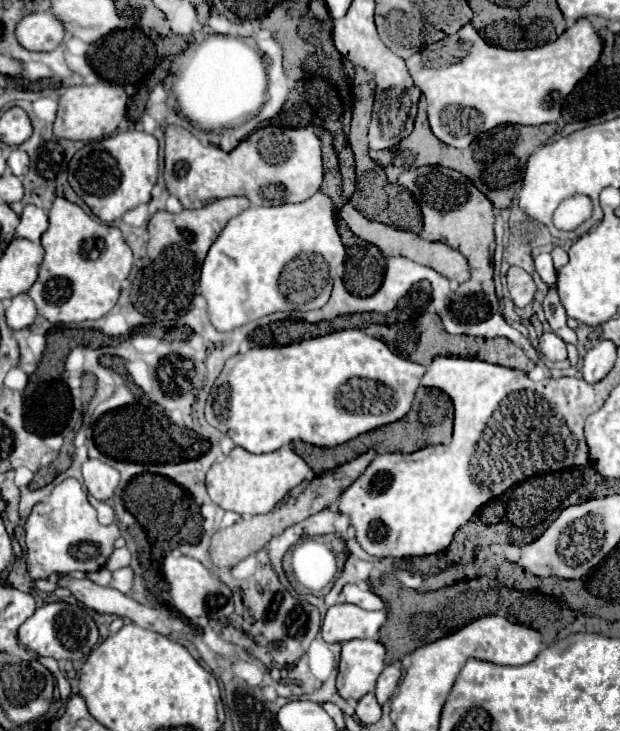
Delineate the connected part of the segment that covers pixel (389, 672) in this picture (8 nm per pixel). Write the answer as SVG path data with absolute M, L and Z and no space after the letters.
M388 664L388 666L382 670L382 674L380 674L380 678L378 678L378 684L376 684L376 698L378 698L380 704L384 704L384 702L390 700L390 696L394 694L394 690L396 690L396 686L398 686L400 674L402 674L402 672L400 672L398 664Z

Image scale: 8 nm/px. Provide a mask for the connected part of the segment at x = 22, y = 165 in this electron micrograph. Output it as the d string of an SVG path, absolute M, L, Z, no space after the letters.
M12 148L12 154L10 154L10 158L8 158L8 166L10 166L10 170L12 170L18 178L22 178L22 176L28 174L30 158L28 158L28 154L26 154L24 150Z

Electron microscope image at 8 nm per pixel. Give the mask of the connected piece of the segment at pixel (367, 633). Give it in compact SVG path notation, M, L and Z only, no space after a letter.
M336 604L326 612L326 618L322 622L322 638L326 642L348 642L354 638L376 638L380 626L386 622L386 612L370 612L356 604Z

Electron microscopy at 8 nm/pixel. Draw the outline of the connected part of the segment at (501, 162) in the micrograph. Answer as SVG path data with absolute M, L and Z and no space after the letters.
M424 96L418 102L418 116L414 130L408 138L404 138L400 144L396 144L390 150L370 150L372 160L384 166L384 172L390 182L396 182L398 176L404 170L426 166L426 164L440 164L452 170L458 170L466 174L474 186L486 194L486 198L496 206L496 208L508 208L512 204L514 194L522 186L522 178L526 172L526 162L532 152L536 152L542 142L552 138L558 132L558 124L542 124L542 126L498 126L486 134L480 136L480 142L472 142L468 148L458 150L446 144L440 144L436 136L432 136L432 130L428 128L428 116L426 116L426 100Z

